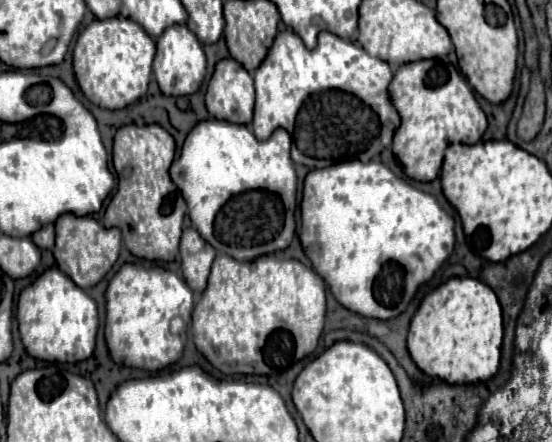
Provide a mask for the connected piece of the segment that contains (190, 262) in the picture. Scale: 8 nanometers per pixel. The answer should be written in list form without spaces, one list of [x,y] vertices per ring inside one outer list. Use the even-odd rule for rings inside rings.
[[[194,227],[184,229],[180,241],[182,275],[194,293],[202,293],[206,289],[214,257],[216,257],[214,247],[208,241],[204,241]]]

